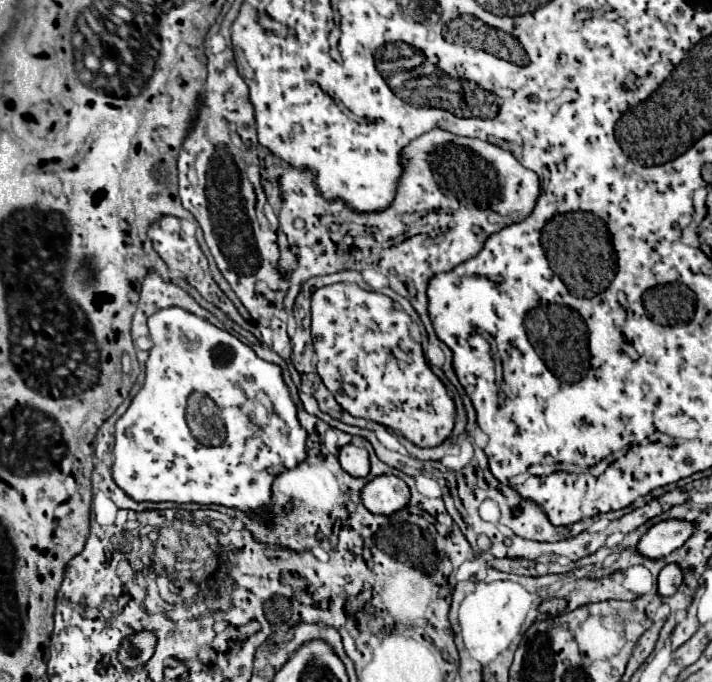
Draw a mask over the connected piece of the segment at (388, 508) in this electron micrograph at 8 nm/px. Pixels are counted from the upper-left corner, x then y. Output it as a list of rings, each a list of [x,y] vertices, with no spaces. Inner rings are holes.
[[[381,475],[363,487],[361,499],[371,513],[393,515],[409,503],[409,487],[399,477]]]

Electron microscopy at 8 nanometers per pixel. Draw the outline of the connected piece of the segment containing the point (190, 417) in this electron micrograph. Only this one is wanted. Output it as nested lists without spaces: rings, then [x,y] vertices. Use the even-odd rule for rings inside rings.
[[[179,307],[161,309],[155,315],[151,315],[149,317],[149,331],[151,331],[153,349],[149,351],[149,359],[147,359],[145,364],[143,387],[133,397],[133,401],[131,401],[129,409],[125,411],[125,415],[115,423],[115,447],[113,447],[113,469],[111,469],[113,471],[113,481],[117,483],[119,489],[125,491],[125,495],[129,495],[137,503],[143,503],[143,501],[149,501],[149,503],[171,501],[171,503],[179,503],[179,505],[181,503],[225,505],[225,507],[239,509],[239,511],[249,513],[249,515],[259,513],[263,525],[271,525],[273,513],[271,513],[269,507],[271,507],[271,483],[273,483],[273,479],[281,471],[293,469],[295,465],[305,461],[305,455],[307,455],[307,451],[305,451],[307,431],[297,421],[297,409],[295,409],[295,403],[293,403],[293,399],[289,395],[287,385],[283,383],[281,367],[259,359],[251,351],[251,347],[247,347],[245,343],[241,343],[239,339],[229,335],[227,331],[217,329],[215,325],[207,323],[205,319],[199,319],[199,317],[187,313],[185,309],[179,309]],[[261,395],[267,397],[267,405],[261,401]]]

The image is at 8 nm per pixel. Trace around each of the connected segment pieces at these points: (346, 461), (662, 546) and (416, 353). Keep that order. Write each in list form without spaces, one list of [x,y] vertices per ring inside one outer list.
[[[351,443],[345,445],[345,447],[341,447],[339,463],[353,477],[367,477],[369,475],[369,469],[371,469],[367,451],[361,449],[361,447],[355,447]]]
[[[669,519],[655,523],[637,543],[637,551],[647,559],[661,559],[671,551],[679,549],[693,533],[695,525],[691,521]]]
[[[349,283],[327,285],[311,297],[311,319],[313,345],[319,357],[317,373],[345,411],[353,417],[381,423],[417,447],[437,447],[451,435],[457,415],[455,403],[441,379],[427,365],[421,345],[409,337],[411,317],[403,309],[397,309],[391,297]]]

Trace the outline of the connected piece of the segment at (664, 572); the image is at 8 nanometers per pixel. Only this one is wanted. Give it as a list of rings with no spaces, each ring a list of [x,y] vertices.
[[[673,563],[665,565],[657,577],[657,593],[661,597],[671,597],[677,591],[677,587],[681,585],[681,579],[683,579],[683,573],[681,573],[679,565],[673,565]]]

